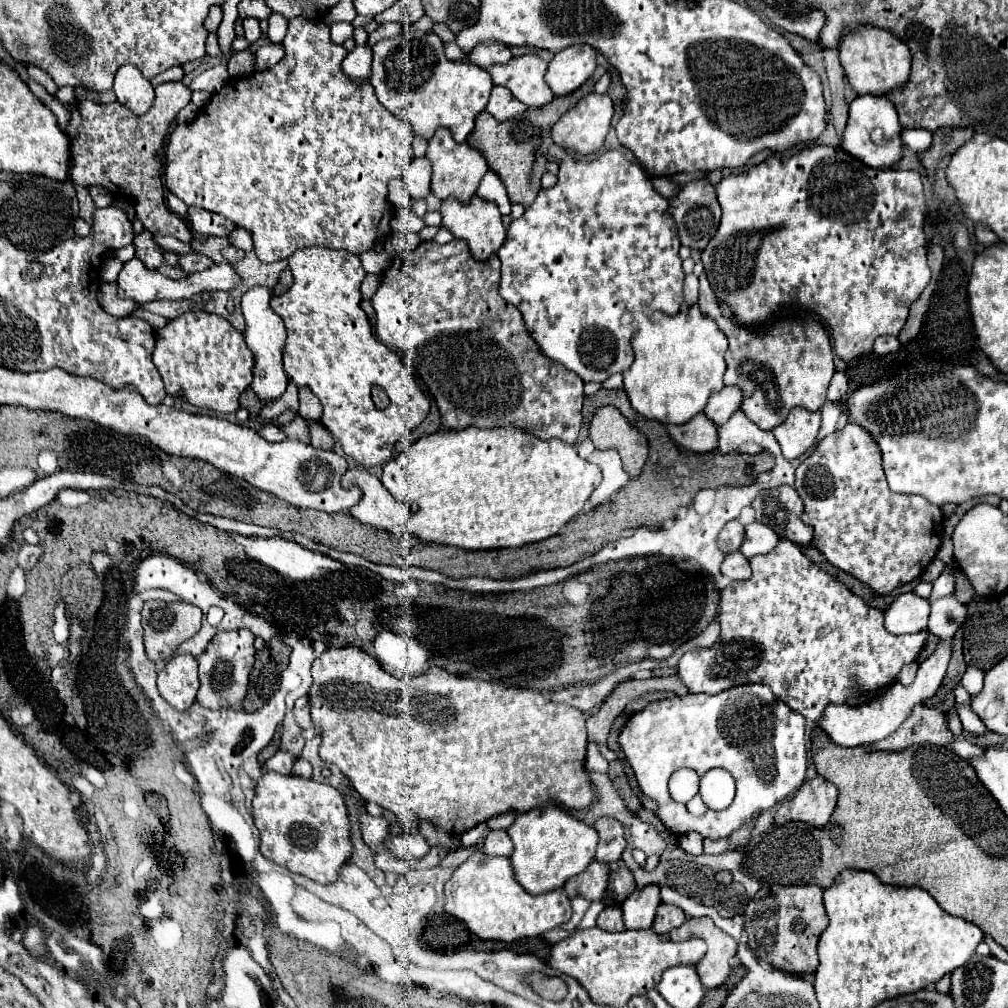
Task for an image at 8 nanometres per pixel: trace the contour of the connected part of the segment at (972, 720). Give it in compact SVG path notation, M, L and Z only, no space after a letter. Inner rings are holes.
M959 705L959 707L957 707L957 715L959 715L965 731L969 731L969 733L973 733L973 735L983 735L983 733L987 731L987 729L983 727L983 721L971 711L969 705Z

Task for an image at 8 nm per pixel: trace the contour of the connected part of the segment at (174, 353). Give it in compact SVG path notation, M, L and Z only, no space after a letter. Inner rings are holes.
M183 313L159 331L153 361L169 395L177 395L181 389L191 405L233 413L239 409L239 395L251 383L255 355L245 345L241 331L227 319L209 313Z

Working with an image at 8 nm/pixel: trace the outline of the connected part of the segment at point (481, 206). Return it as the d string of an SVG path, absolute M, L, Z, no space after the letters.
M479 197L471 199L471 203L467 207L463 207L461 203L455 203L455 199L445 199L441 203L441 217L443 217L443 227L449 229L457 239L463 239L469 245L469 251L477 261L483 261L483 259L489 259L491 255L495 255L507 239L507 231L501 223L501 213L499 213L497 205L483 201Z

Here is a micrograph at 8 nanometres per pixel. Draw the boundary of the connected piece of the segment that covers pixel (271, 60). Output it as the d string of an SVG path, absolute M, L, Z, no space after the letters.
M269 43L269 45L263 45L257 49L257 59L255 59L255 71L261 71L261 69L267 69L267 67L273 67L277 61L281 61L285 55L285 49L283 45L275 45L275 43Z

